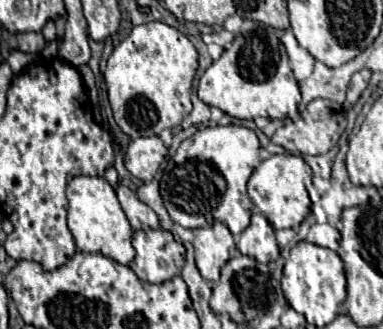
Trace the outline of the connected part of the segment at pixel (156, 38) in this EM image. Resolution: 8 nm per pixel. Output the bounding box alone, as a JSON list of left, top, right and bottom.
[103,23,199,139]

